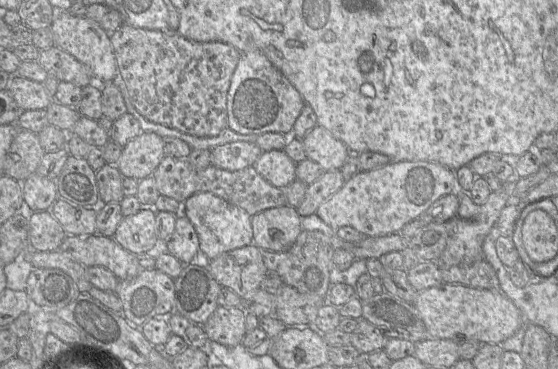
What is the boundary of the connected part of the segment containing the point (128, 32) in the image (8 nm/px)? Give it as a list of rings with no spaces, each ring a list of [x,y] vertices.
[[[124,23],[110,40],[117,69],[143,117],[196,137],[215,137],[228,127],[227,93],[241,56],[238,49],[224,42],[196,42]]]

